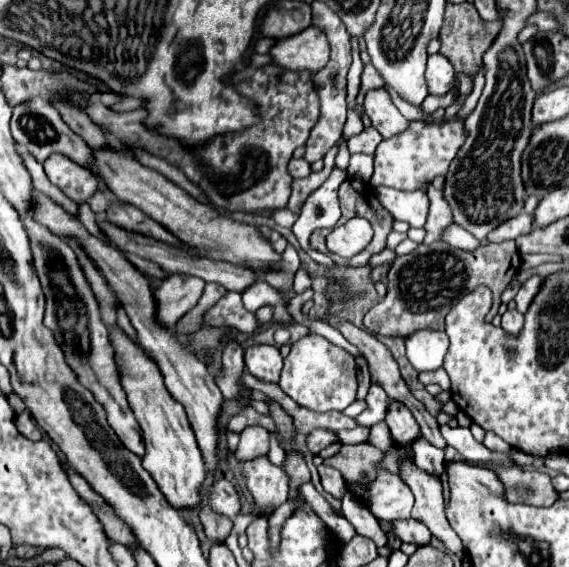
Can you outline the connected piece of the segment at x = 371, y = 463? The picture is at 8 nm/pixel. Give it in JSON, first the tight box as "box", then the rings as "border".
{"box":[323,442,403,484],"border":[[[361,442],[361,444],[351,444],[351,446],[341,446],[341,450],[323,460],[323,464],[337,468],[345,480],[349,482],[359,482],[359,484],[367,484],[367,480],[371,482],[375,476],[375,466],[379,462],[385,464],[385,468],[389,468],[389,472],[399,472],[397,462],[403,458],[401,452],[397,452],[397,448],[391,448],[387,454],[379,452],[375,446]]]}

